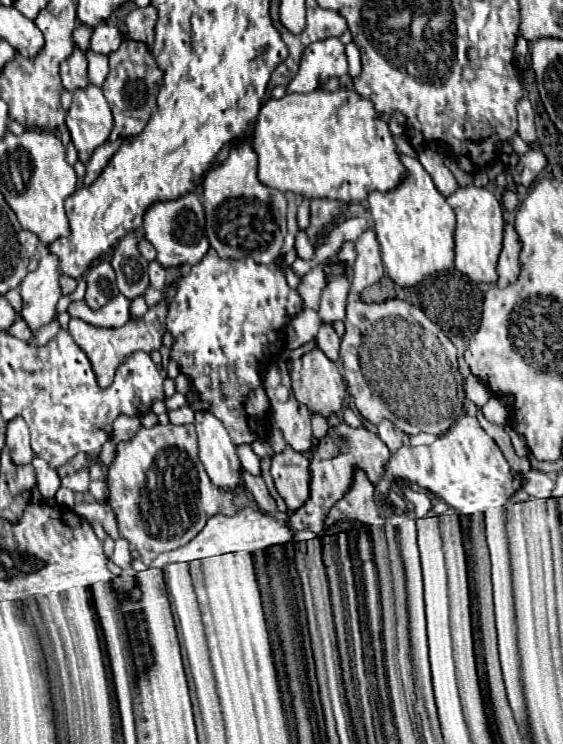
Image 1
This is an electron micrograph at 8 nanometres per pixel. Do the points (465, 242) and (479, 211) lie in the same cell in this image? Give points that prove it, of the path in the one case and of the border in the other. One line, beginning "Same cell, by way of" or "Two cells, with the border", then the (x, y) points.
Same cell, by way of (474, 240)

